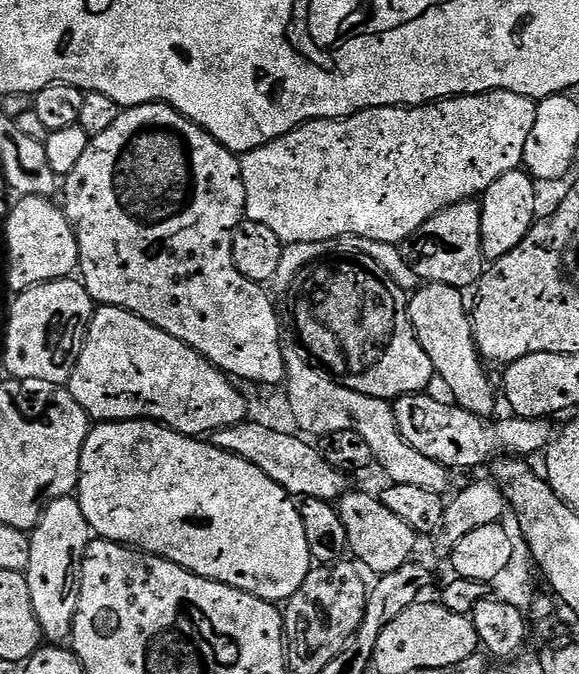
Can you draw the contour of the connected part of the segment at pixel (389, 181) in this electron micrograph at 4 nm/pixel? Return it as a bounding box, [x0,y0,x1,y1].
[240,92,537,246]

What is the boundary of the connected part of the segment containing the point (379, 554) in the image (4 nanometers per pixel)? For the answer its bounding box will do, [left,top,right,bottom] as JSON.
[338,490,418,577]

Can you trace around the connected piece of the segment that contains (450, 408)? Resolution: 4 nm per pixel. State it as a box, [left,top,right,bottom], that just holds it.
[392,395,554,470]

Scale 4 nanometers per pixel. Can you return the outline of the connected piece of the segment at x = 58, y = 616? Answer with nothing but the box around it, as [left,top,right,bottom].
[26,496,94,642]

